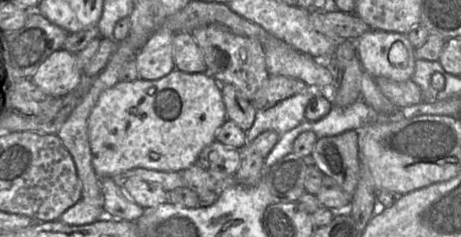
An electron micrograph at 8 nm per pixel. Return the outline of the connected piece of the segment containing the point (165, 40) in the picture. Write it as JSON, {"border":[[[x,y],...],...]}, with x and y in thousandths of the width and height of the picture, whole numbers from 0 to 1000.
{"border":[[[338,122],[293,232],[302,333],[341,338],[380,291],[373,173],[380,139]]]}

